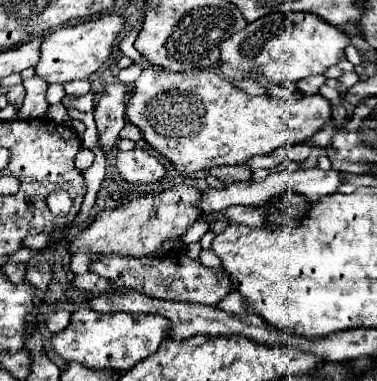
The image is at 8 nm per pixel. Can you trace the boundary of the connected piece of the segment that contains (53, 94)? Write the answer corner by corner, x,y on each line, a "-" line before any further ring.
49,85
49,89
47,89
47,101
49,101
51,105
61,103
63,97
65,97
65,89
63,89
63,85

